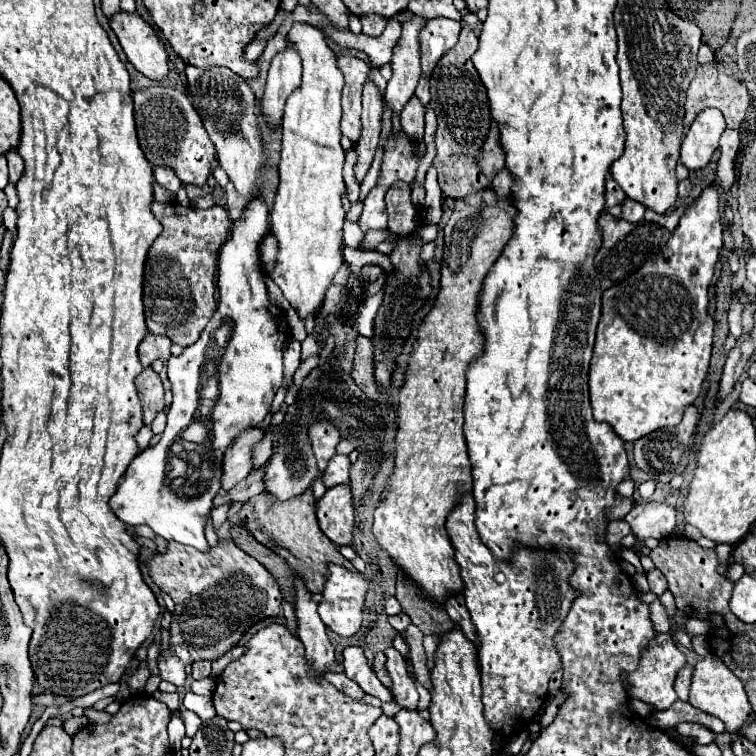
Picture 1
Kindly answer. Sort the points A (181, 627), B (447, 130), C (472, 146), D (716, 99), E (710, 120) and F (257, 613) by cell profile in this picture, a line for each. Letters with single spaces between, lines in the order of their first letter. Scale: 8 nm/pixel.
A F
B C
D
E

